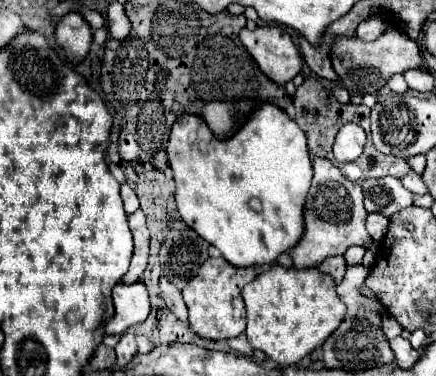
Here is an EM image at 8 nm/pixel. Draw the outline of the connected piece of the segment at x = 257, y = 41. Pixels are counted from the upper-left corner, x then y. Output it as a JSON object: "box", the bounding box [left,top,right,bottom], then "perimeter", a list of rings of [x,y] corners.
{"box":[240,24,302,84],"perimeter":[[[264,24],[256,30],[242,28],[240,42],[252,54],[260,70],[276,84],[286,84],[302,68],[302,56],[292,36],[280,26]]]}

